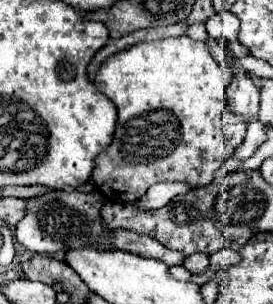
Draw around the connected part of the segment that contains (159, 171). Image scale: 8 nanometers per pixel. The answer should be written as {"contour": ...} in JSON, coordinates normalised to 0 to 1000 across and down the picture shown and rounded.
{"contour":[[[689,115],[520,135],[447,161],[403,181],[352,227],[344,260],[352,286],[432,359],[418,464],[396,497],[352,523],[352,563],[337,569],[359,622],[410,661],[491,668],[542,628],[549,609],[579,595],[681,595],[711,615],[762,609],[806,543],[894,464],[901,398],[894,385],[850,372],[828,345],[828,293],[850,260],[850,234],[784,201],[755,141],[711,135]]]}

